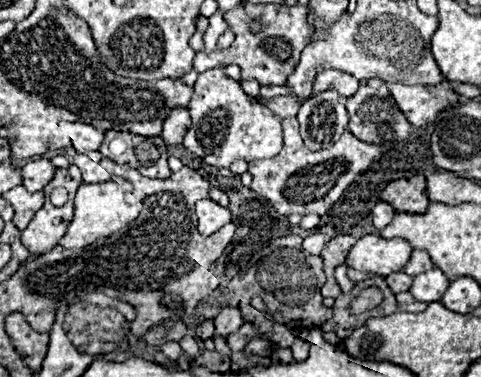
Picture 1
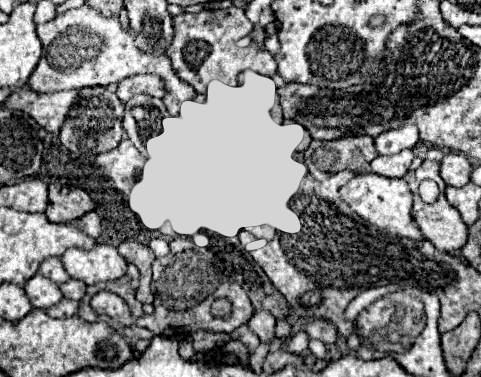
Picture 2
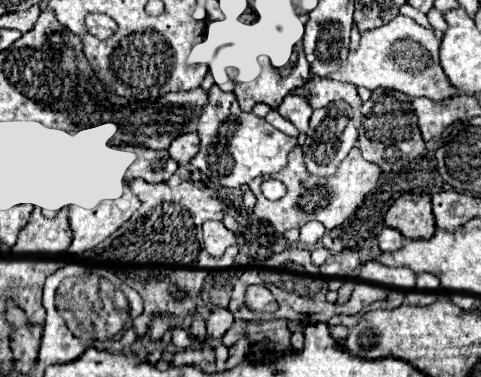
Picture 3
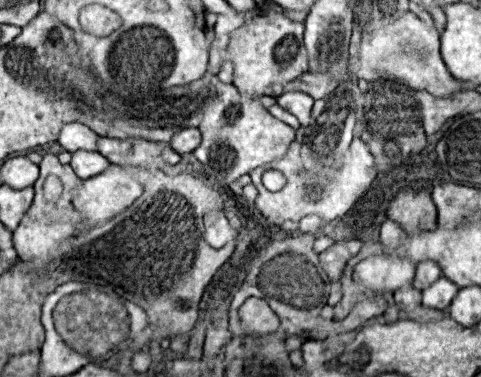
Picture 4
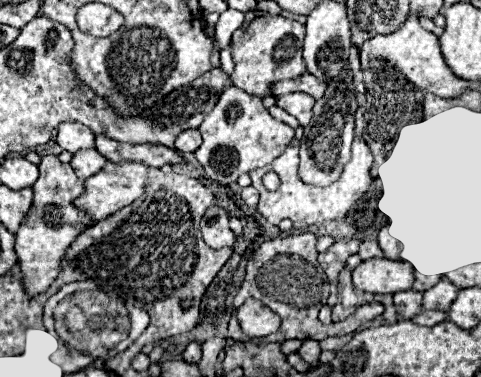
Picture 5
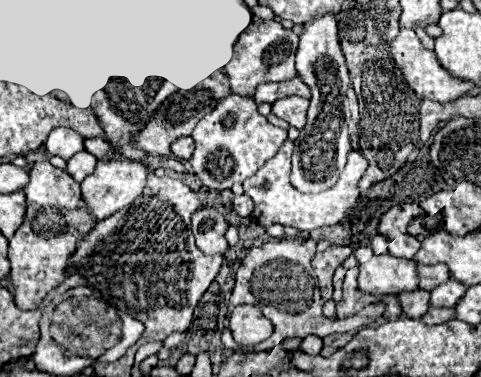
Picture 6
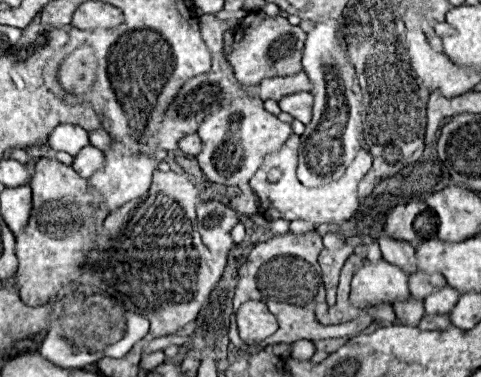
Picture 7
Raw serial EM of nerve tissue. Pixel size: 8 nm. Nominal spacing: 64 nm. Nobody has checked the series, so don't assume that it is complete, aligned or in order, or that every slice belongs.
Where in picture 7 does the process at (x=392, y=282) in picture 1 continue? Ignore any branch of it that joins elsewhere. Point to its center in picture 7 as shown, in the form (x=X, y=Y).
(x=408, y=314)

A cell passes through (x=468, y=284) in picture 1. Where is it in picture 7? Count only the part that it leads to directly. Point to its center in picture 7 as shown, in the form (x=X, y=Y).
(x=472, y=309)

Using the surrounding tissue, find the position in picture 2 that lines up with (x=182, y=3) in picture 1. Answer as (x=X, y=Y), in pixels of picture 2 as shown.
(x=291, y=8)

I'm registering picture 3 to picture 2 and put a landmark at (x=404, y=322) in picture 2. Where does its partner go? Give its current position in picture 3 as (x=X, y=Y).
(x=78, y=307)

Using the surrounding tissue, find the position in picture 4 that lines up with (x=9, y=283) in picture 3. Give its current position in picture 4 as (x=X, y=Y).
(x=7, y=302)

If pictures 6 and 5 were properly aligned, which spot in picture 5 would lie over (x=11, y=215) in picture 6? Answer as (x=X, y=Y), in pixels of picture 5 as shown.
(x=17, y=210)

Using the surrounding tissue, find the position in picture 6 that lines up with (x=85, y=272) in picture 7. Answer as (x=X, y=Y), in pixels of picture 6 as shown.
(x=79, y=277)

